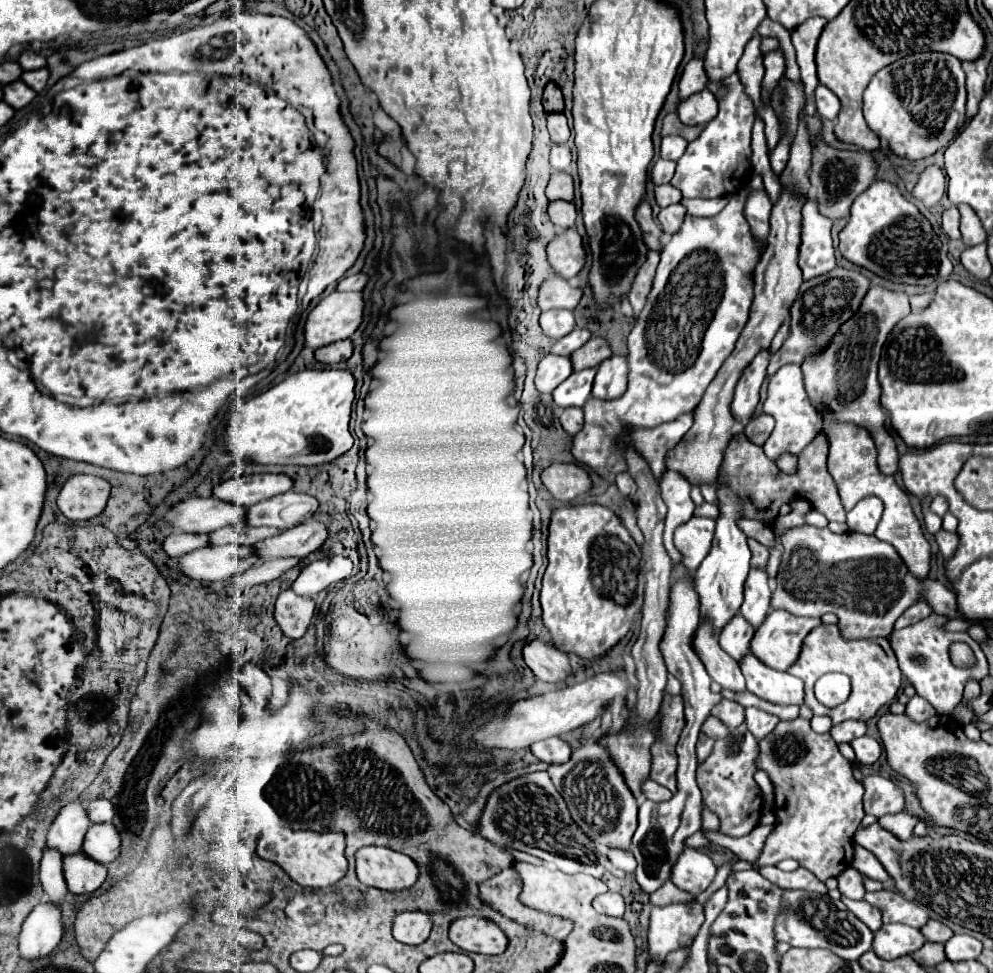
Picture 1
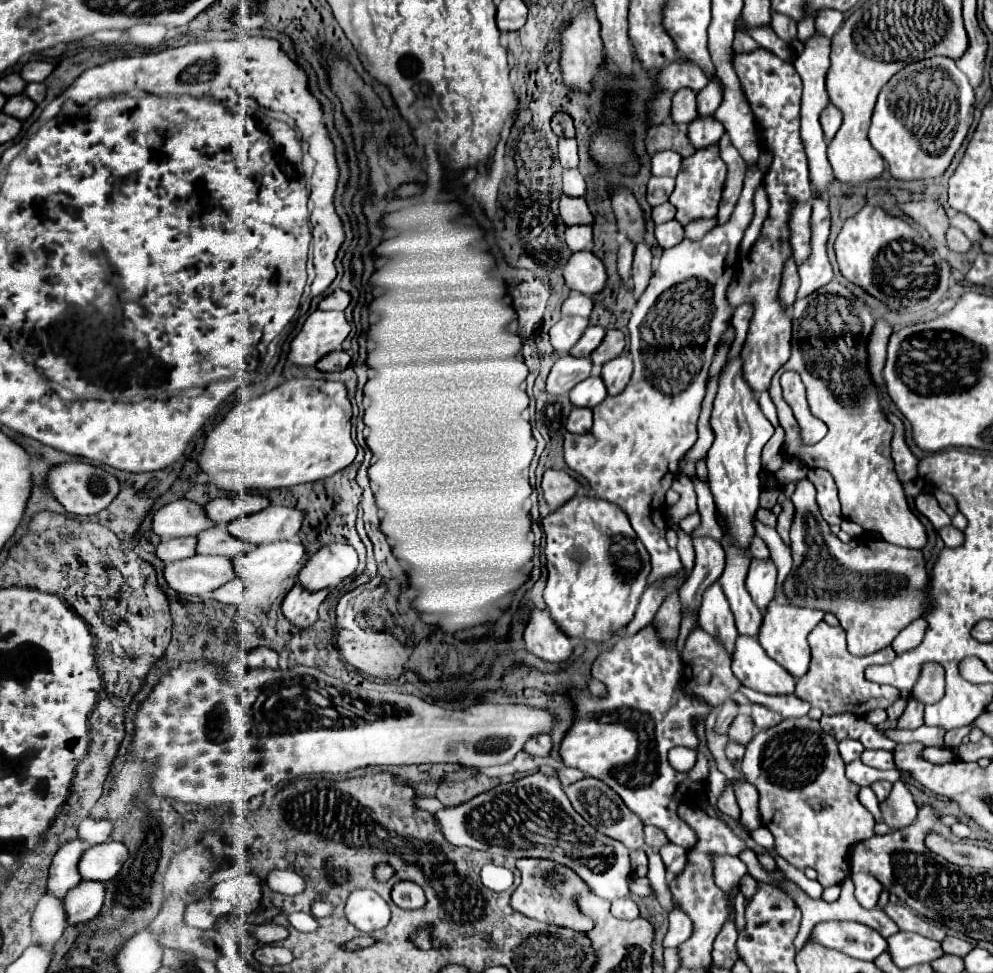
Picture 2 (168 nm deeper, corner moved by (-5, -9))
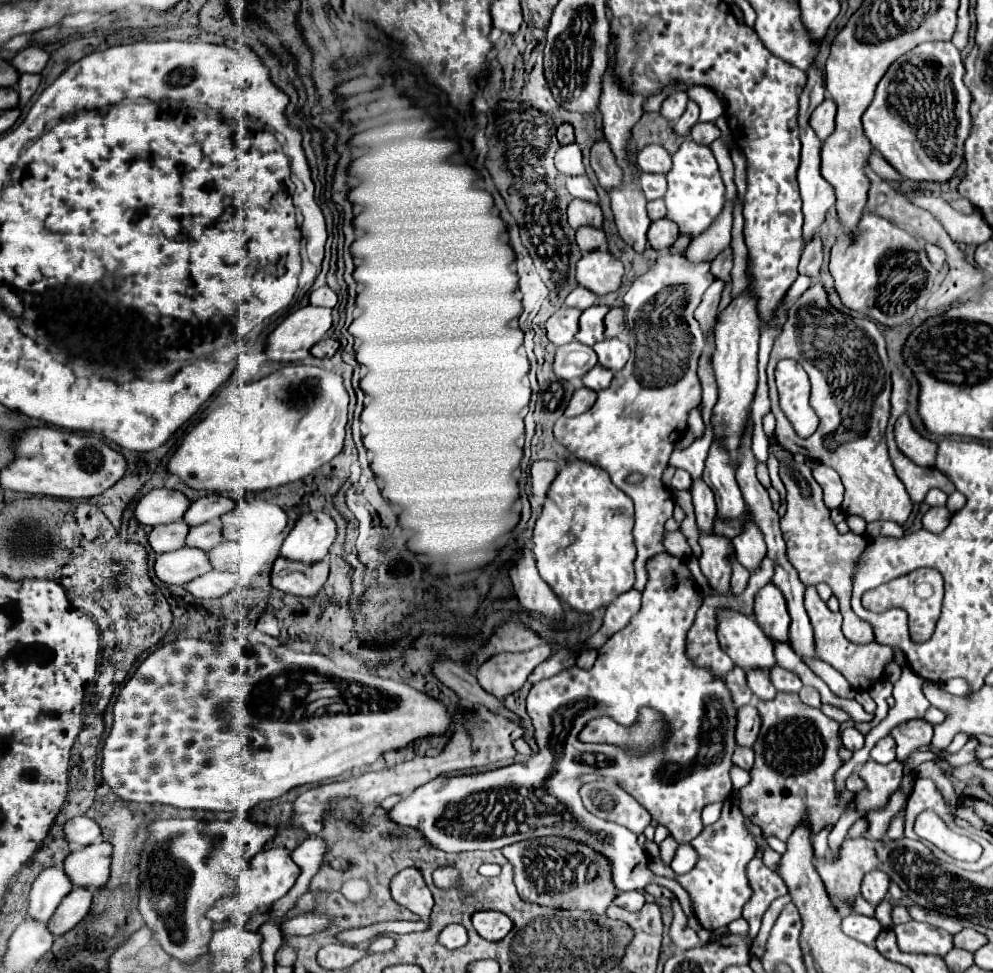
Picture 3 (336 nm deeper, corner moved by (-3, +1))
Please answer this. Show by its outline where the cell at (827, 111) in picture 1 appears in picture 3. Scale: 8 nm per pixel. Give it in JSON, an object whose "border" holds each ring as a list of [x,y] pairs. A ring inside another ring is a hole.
{"border":[[[828,97],[818,105],[810,117],[810,125],[814,131],[818,131],[818,137],[824,141],[834,131],[834,117],[836,117],[836,103]]]}

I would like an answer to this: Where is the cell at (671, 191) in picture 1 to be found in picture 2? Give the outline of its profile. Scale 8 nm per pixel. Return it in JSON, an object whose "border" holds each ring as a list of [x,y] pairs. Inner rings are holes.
{"border":[[[662,203],[662,205],[652,209],[652,219],[654,219],[656,225],[660,225],[660,223],[666,223],[666,221],[674,219],[674,213],[676,213],[676,209],[670,203]]]}

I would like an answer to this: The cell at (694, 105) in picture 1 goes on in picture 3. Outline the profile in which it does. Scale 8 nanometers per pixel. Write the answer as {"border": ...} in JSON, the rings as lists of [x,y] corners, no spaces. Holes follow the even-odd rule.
{"border":[[[696,123],[690,131],[690,137],[700,145],[710,145],[714,139],[720,137],[720,129],[714,123]]]}

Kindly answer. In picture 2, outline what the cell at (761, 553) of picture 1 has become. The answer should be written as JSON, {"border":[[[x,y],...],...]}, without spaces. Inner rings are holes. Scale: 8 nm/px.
{"border":[[[752,537],[752,541],[750,541],[750,555],[752,557],[756,557],[756,559],[768,559],[770,555],[768,555],[768,547],[764,545],[764,541],[760,539],[760,537]]]}

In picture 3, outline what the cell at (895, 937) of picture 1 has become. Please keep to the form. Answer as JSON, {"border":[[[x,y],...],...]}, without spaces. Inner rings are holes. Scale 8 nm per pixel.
{"border":[[[908,921],[902,925],[894,925],[892,931],[896,933],[898,947],[904,953],[926,953],[942,957],[954,947],[950,933],[926,923]]]}

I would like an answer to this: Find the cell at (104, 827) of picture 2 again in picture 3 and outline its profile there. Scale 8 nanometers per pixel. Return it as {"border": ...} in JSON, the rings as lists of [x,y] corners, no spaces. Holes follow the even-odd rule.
{"border":[[[82,815],[72,819],[70,823],[64,825],[64,833],[70,845],[78,845],[78,847],[86,847],[90,843],[98,843],[102,839],[100,835],[100,827],[94,819]]]}

